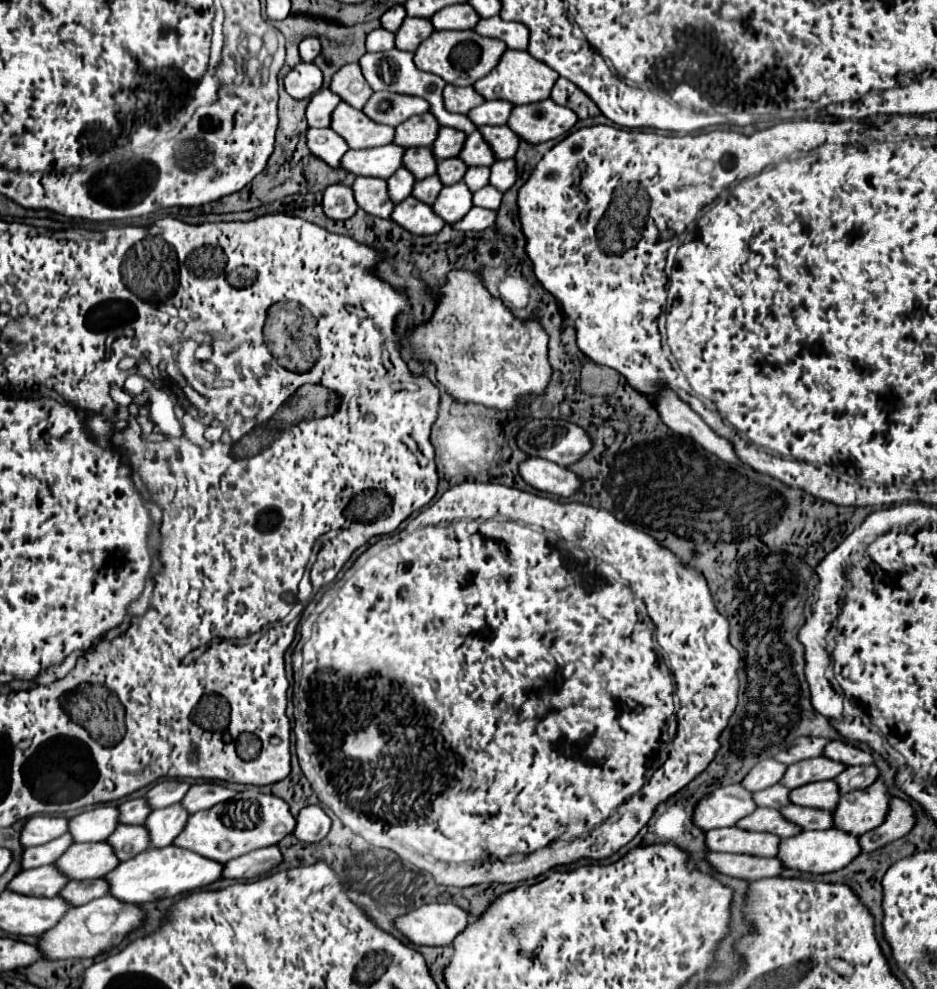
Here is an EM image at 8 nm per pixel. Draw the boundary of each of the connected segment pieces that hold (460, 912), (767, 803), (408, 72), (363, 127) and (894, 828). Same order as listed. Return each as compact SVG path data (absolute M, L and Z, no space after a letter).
M427 904L397 918L397 928L417 946L449 946L467 928L469 914L457 904Z
M775 784L775 786L771 786L771 788L765 788L765 790L759 790L759 792L755 792L753 794L753 802L757 804L757 806L763 806L763 808L775 808L775 810L779 810L779 808L783 808L783 806L787 806L789 802L787 802L787 788L785 786L779 786L779 784Z
M389 50L389 52L375 52L375 54L365 54L361 60L359 60L359 66L361 66L361 72L367 80L367 84L371 86L373 92L379 92L379 90L387 90L387 92L397 92L397 94L411 94L411 96L419 96L423 100L427 100L431 106L429 106L429 112L437 118L439 126L449 126L449 128L455 128L455 130L461 130L465 134L471 134L471 130L475 130L475 125L463 114L449 113L443 106L443 78L439 76L433 76L433 74L427 74L427 72L421 72L415 68L413 64L413 54L411 52L401 52L401 50Z
M339 104L333 110L331 130L335 130L351 150L389 144L395 134L395 128L379 126L377 122L371 122L361 110L355 110L353 106L347 104Z
M891 798L889 812L887 812L883 824L871 832L859 836L861 852L873 852L893 840L903 838L905 834L909 834L913 824L915 824L915 816L913 816L911 806L901 798Z

